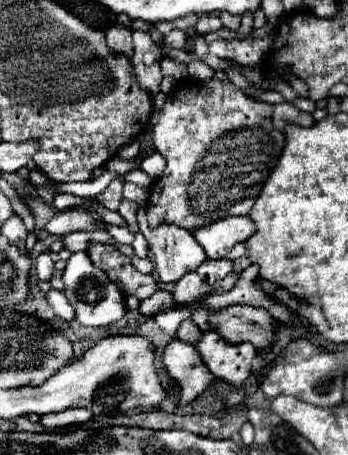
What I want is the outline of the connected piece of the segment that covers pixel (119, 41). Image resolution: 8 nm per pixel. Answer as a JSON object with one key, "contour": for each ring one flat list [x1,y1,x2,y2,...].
{"contour":[[113,24,107,30,107,44,113,52,117,54,125,54,127,58,133,56,133,40,131,40,131,30,121,26,121,24]]}

